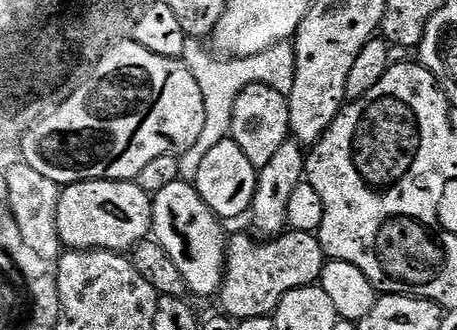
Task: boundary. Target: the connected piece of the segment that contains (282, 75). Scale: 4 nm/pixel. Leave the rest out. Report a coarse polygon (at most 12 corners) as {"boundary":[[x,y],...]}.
{"boundary":[[280,42],[255,56],[201,58],[206,107],[221,110],[256,82],[288,96],[294,50]]}

